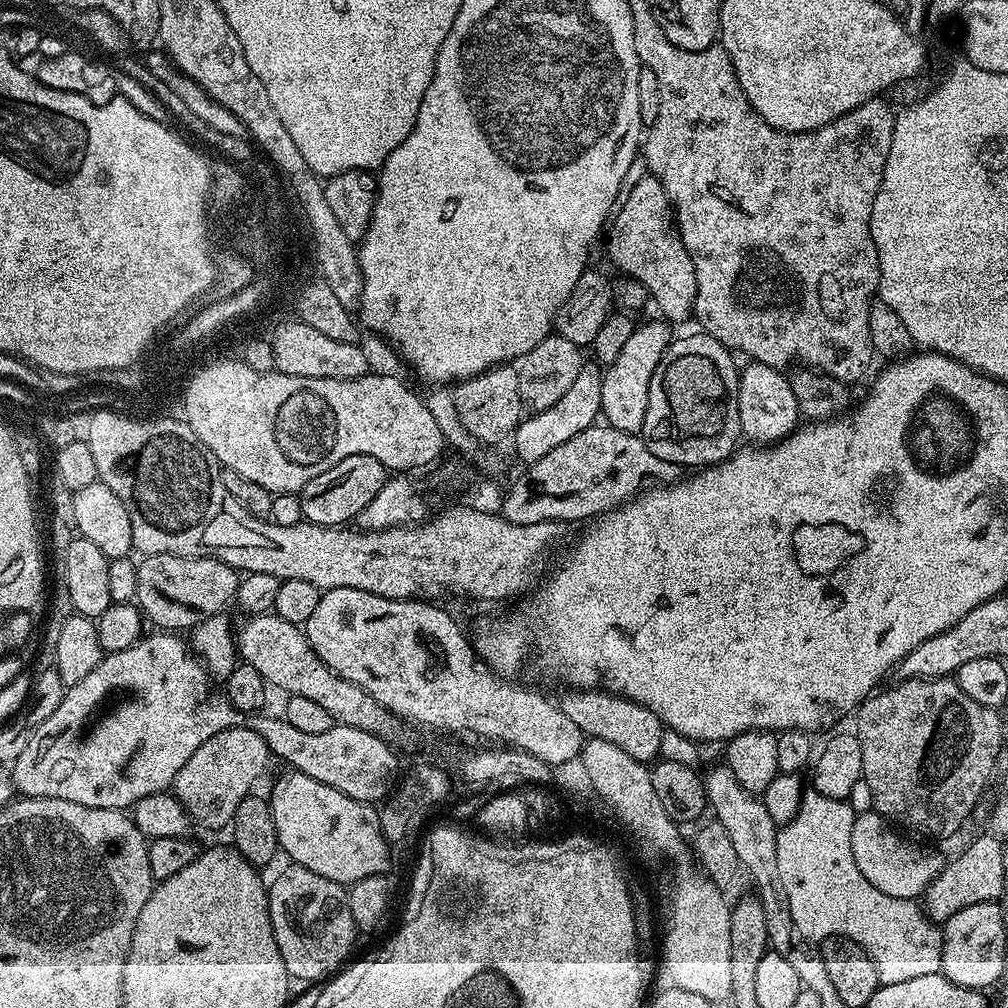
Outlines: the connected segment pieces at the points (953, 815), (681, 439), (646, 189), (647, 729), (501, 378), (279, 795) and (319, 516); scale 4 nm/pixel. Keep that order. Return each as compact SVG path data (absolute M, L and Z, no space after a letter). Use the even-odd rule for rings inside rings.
M952 678L903 679L897 688L886 688L869 696L854 713L854 734L862 746L862 784L872 795L871 807L893 825L909 828L904 829L909 833L933 836L936 840L943 836L952 838L961 831L968 815L977 811L984 789L993 779L992 771L1000 760L1000 747L1004 744L1001 713L974 702Z
M699 335L673 339L662 362L658 362L658 370L654 370L654 378L650 378L650 398L646 398L646 418L642 429L642 439L650 454L671 464L679 464L685 469L692 468L688 470L720 464L737 451L741 443L739 440L742 440L738 414L740 373L734 366L731 351L714 337Z
M647 174L619 201L606 228L608 256L617 273L642 282L651 303L660 307L659 315L673 325L693 319L698 282L694 262L676 229L676 218L662 182Z
M568 690L558 700L562 714L582 730L585 737L602 742L611 742L618 750L626 750L630 758L652 762L660 755L662 736L666 725L660 721L658 714L638 702L617 696L614 692L603 690Z
M512 366L487 368L482 374L472 376L469 380L459 381L451 391L458 414L461 415L462 425L466 426L466 430L474 438L480 440L484 446L496 446L492 444L500 444L504 439L507 441L509 438L512 438L526 412L524 403L522 402L522 394L518 394L518 371Z
M288 770L285 776L276 780L270 795L270 807L274 826L278 830L280 852L288 855L293 864L301 864L306 870L314 870L314 874L322 874L322 878L330 878L342 885L350 885L362 878L370 878L377 874L387 873L388 849L390 844L380 832L380 814L371 803L355 801L332 786L323 785L314 778L295 770Z
M354 454L350 458L342 458L338 466L330 466L330 470L318 474L318 478L310 478L310 482L300 489L298 495L304 520L310 524L320 524L323 528L344 526L355 521L356 515L374 502L374 494L382 490L389 475L389 469L373 456Z

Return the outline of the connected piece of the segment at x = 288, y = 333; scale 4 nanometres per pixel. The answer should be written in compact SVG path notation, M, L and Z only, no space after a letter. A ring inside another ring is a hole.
M293 318L276 328L276 333L270 336L274 352L275 371L293 376L294 378L338 378L339 380L353 380L359 376L366 376L370 371L368 356L360 349L359 343L337 342L314 330L306 321Z

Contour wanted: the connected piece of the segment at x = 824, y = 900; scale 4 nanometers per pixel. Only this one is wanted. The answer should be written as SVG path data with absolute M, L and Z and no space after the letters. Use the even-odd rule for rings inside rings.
M815 790L805 791L801 806L798 808L798 814L794 816L789 824L783 825L779 829L777 834L779 875L787 893L787 901L790 902L790 913L795 931L801 937L804 935L805 938L803 939L808 942L823 942L831 936L845 936L854 942L858 942L858 946L862 946L862 950L866 950L866 954L870 954L870 958L878 970L878 978L881 984L907 982L909 978L922 978L922 974L934 974L940 971L942 966L942 946L944 945L944 934L941 925L937 921L928 919L923 907L916 900L890 898L890 894L882 894L882 890L878 890L878 886L870 886L870 882L866 882L866 878L862 878L862 870L858 870L858 865L854 863L854 850L850 848L850 834L854 831L854 822L858 815L857 809L852 809L850 805L851 803L848 800L830 798L826 794Z

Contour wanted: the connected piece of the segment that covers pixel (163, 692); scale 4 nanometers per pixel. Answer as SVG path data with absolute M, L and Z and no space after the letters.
M160 630L155 634L157 636L141 635L140 639L126 650L107 653L104 659L98 662L98 666L94 666L94 670L90 670L90 674L86 674L86 678L82 678L82 682L71 685L65 691L62 702L58 702L58 710L54 710L54 714L50 714L50 718L46 718L46 722L42 722L37 728L31 729L26 750L22 750L22 754L18 754L18 758L10 765L13 789L21 797L62 798L66 802L78 802L78 806L128 810L139 799L146 798L147 795L155 792L168 792L176 783L178 770L182 770L182 766L186 766L186 762L190 762L190 754L194 754L194 750L198 750L198 746L202 746L202 742L214 738L214 734L224 732L228 728L241 727L245 723L245 713L239 712L223 691L215 692L212 689L213 681L209 677L208 669L200 663L191 647L185 641L183 644L176 637L179 635L168 630Z

